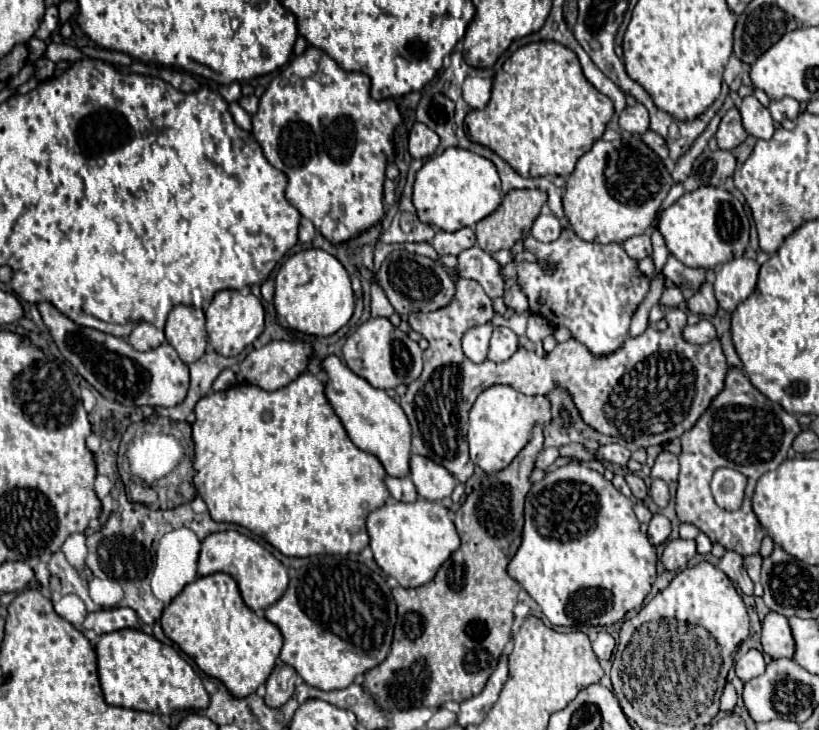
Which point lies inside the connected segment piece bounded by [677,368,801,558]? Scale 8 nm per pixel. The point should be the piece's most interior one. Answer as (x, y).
(744, 430)

